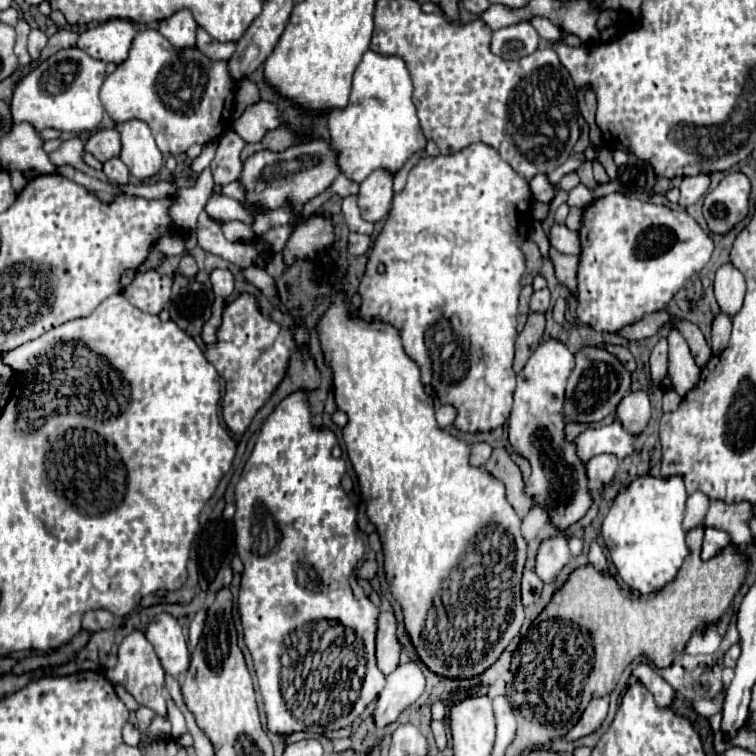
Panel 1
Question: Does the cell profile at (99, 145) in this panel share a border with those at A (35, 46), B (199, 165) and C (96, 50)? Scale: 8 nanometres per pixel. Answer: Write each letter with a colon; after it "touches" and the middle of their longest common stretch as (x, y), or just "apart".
A: apart
B: apart
C: apart

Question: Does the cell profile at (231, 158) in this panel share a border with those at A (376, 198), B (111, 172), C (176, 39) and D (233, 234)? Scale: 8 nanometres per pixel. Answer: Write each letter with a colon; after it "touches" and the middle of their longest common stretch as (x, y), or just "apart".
A: apart
B: apart
C: apart
D: apart

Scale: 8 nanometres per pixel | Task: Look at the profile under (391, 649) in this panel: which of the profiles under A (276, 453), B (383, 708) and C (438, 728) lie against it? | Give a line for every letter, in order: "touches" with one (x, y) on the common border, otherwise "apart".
A: touches (375, 646)
B: touches (394, 669)
C: apart

